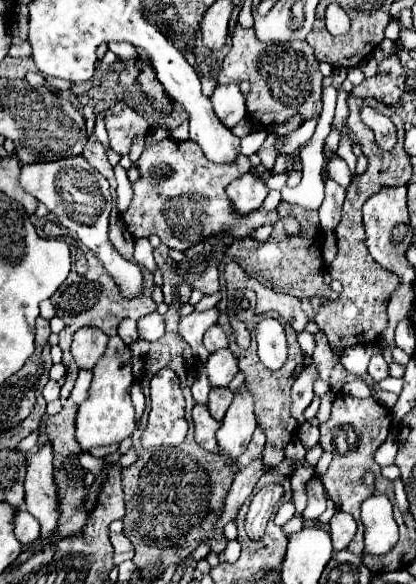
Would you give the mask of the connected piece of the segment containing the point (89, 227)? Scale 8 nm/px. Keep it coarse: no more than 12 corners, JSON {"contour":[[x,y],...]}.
{"contour":[[81,155],[21,165],[21,187],[95,253],[125,299],[141,267],[109,243],[107,179]]}

